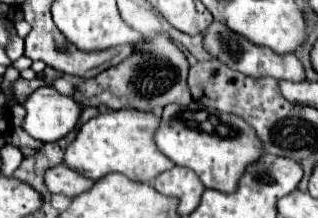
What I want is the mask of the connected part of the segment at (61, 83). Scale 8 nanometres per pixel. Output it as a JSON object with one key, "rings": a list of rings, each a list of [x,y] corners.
{"rings":[[[64,77],[57,78],[52,86],[62,95],[74,97],[76,94],[76,86],[70,80]]]}

